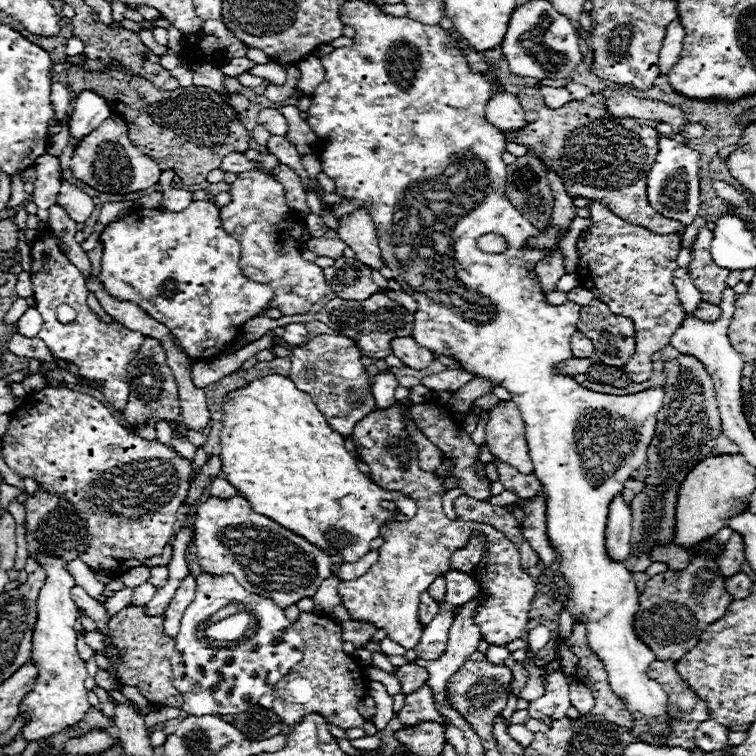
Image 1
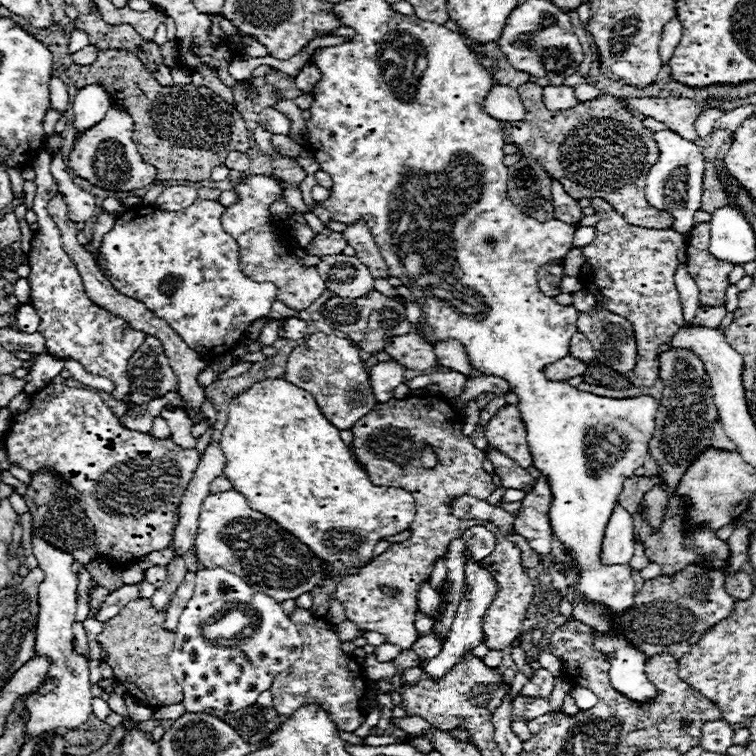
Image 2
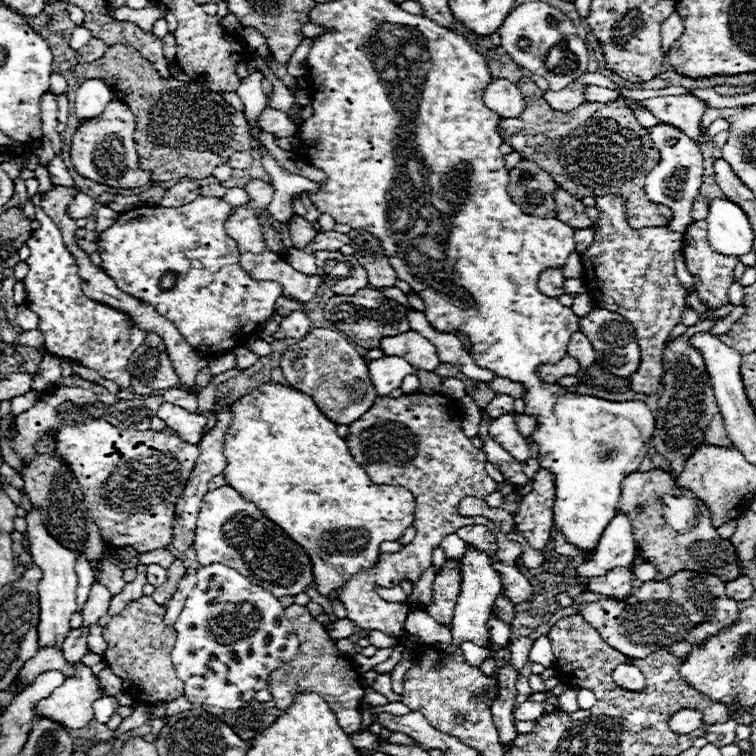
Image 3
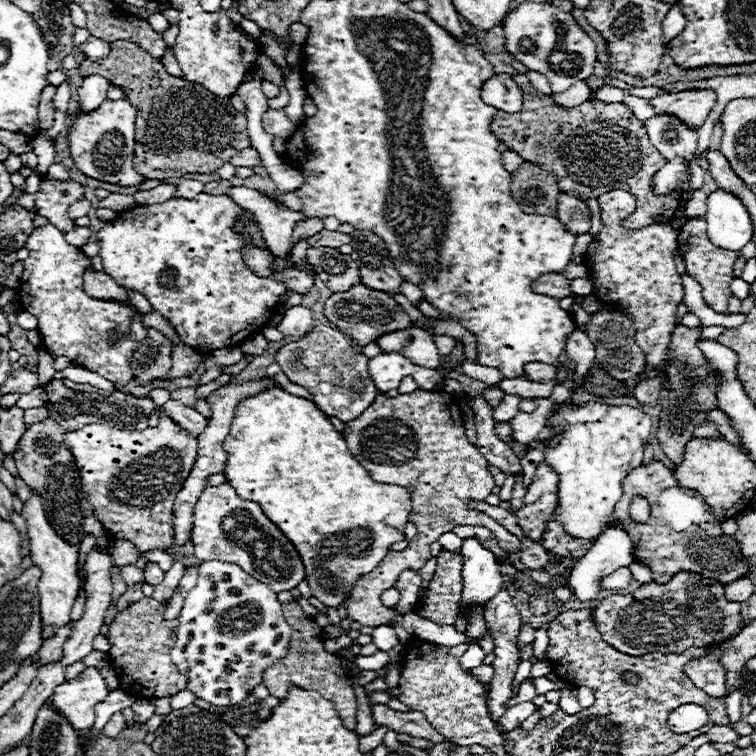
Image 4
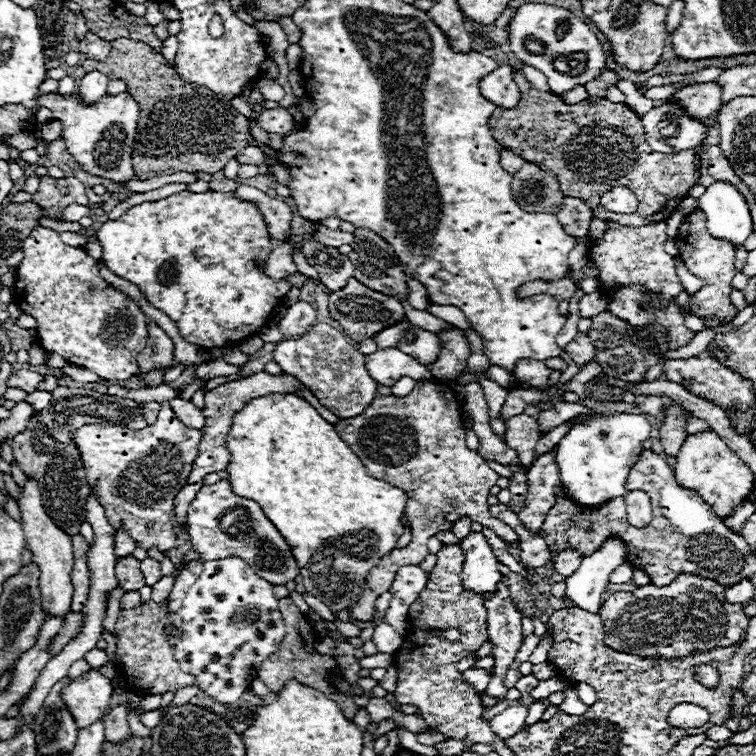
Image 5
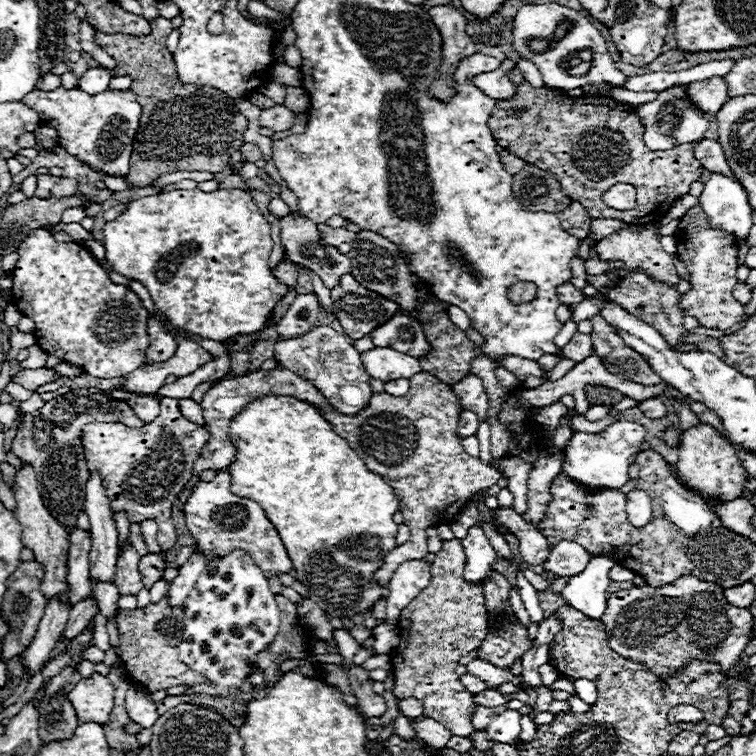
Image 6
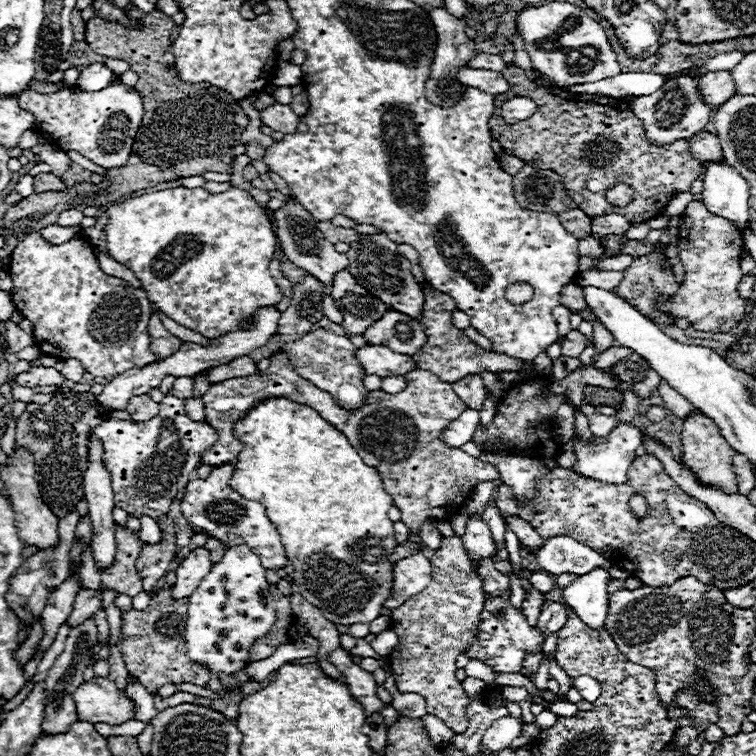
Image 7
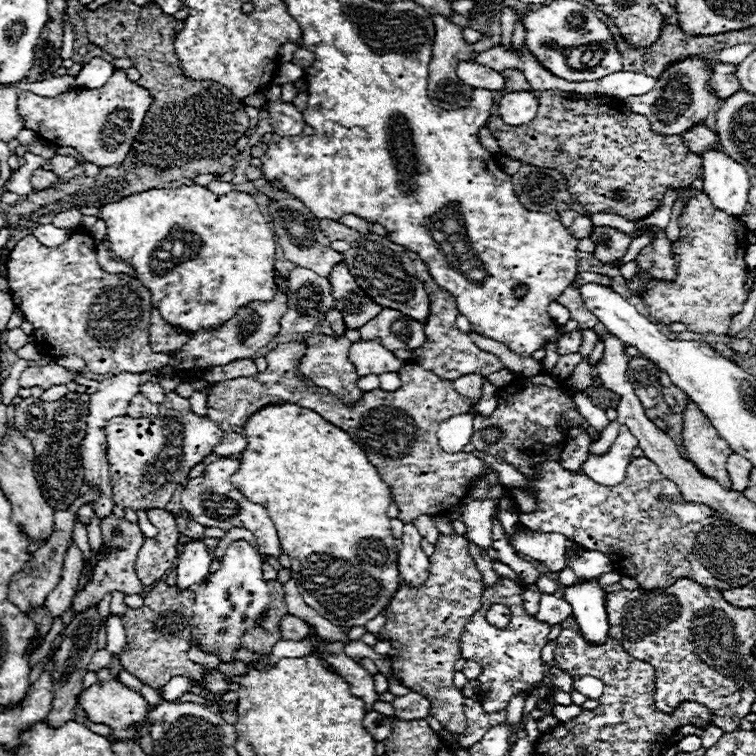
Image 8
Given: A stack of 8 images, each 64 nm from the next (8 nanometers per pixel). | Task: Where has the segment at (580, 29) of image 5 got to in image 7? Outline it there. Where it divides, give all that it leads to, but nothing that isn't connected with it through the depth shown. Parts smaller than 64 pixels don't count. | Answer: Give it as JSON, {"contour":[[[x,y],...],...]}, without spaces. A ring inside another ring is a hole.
{"contour":[[[550,2],[550,4],[538,6],[538,8],[524,8],[516,16],[516,30],[524,40],[524,50],[528,52],[530,60],[534,62],[534,70],[538,74],[542,74],[544,78],[548,78],[558,88],[568,88],[568,86],[584,84],[584,82],[598,82],[598,80],[604,80],[604,78],[610,78],[610,76],[616,76],[622,72],[602,26],[596,20],[592,20],[582,8],[578,8],[574,4]],[[582,46],[596,48],[598,54],[596,54],[594,68],[588,72],[582,72],[582,74],[570,74],[568,64],[566,64],[568,52],[578,50]]]}

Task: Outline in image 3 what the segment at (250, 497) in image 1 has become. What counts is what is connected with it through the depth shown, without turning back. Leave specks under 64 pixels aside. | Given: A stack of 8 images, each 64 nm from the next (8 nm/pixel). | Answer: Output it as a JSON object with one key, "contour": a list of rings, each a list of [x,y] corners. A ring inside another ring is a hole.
{"contour":[[[278,382],[260,384],[232,406],[232,422],[224,434],[224,456],[228,460],[224,476],[248,502],[254,502],[264,516],[280,524],[312,556],[316,584],[314,588],[330,598],[356,572],[372,568],[380,552],[378,546],[386,540],[398,540],[414,520],[414,496],[402,486],[374,484],[364,468],[354,462],[346,440],[336,434],[336,424],[330,422],[316,406],[312,396],[282,386]]]}

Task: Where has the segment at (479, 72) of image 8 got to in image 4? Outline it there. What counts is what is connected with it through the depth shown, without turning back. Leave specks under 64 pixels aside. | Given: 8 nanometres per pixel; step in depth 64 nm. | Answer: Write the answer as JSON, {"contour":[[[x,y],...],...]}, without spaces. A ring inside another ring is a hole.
{"contour":[[[494,74],[482,86],[482,100],[508,114],[522,110],[522,92],[508,74]]]}

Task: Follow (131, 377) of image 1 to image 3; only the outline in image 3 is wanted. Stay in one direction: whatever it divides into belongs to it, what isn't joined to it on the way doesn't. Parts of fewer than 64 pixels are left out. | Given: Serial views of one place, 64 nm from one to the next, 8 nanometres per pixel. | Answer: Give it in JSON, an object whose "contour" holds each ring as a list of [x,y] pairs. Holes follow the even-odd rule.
{"contour":[[[148,332],[144,344],[130,356],[128,372],[132,376],[132,390],[140,396],[150,396],[156,390],[166,390],[178,384],[164,342],[154,332]]]}

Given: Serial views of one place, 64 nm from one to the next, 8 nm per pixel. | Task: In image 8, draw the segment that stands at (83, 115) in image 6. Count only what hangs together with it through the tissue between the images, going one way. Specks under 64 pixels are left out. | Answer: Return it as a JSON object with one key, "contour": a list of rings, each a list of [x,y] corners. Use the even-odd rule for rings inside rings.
{"contour":[[[114,70],[114,76],[98,90],[72,88],[68,92],[56,94],[52,98],[38,96],[34,92],[22,92],[18,96],[18,114],[24,118],[28,130],[34,130],[44,140],[56,146],[72,146],[76,148],[88,162],[106,168],[112,164],[120,164],[140,132],[144,114],[152,98],[148,90],[126,78],[124,70]]]}

